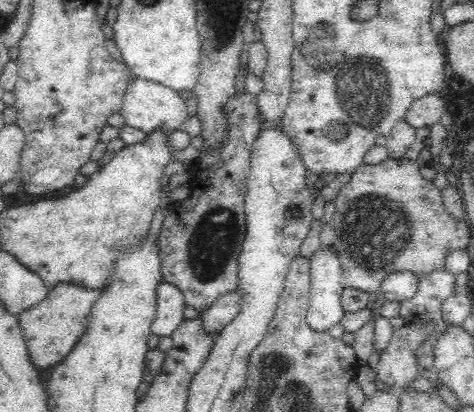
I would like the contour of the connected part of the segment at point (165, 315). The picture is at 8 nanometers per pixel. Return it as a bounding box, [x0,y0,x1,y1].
[151,282,184,337]

